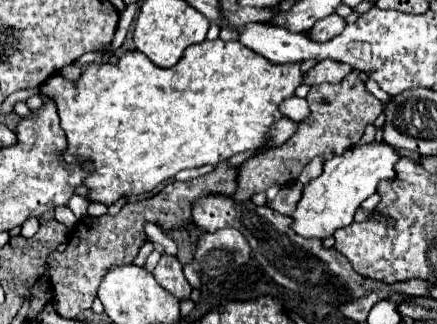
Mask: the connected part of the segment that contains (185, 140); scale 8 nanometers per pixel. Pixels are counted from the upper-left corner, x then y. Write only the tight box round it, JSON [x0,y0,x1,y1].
[40,38,300,206]

